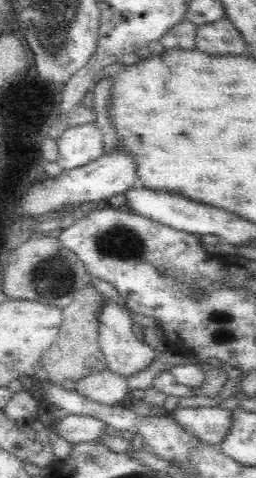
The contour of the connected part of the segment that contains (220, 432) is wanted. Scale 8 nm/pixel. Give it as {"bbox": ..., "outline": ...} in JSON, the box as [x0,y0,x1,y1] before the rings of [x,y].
{"bbox":[167,406,233,447],"outline":[[[221,406],[178,407],[168,411],[167,415],[203,443],[217,447],[220,447],[233,421],[232,411]]]}

